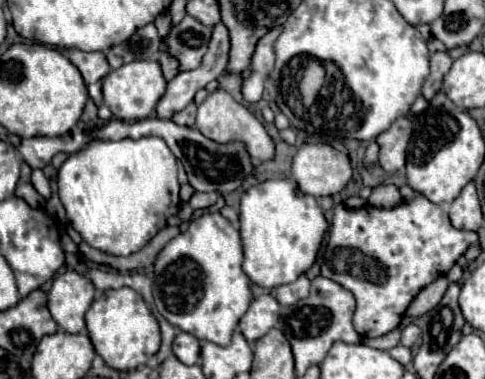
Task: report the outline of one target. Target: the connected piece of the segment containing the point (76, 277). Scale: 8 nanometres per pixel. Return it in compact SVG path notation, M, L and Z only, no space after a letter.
M63 272L53 280L47 294L47 308L59 330L77 334L85 328L83 316L93 302L93 282L79 272Z

